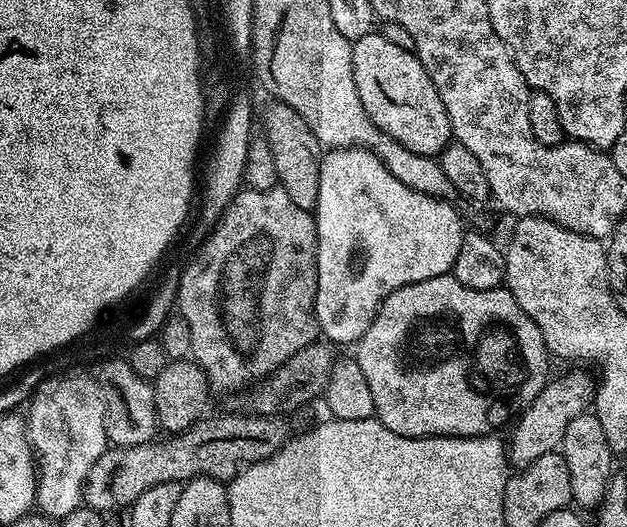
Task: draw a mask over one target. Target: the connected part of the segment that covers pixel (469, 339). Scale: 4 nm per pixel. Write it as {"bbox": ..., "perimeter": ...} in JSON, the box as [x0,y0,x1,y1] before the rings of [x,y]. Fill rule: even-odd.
{"bbox":[354,274,550,436],"perimeter":[[[451,274],[435,276],[426,282],[414,282],[410,286],[394,290],[380,303],[374,322],[370,322],[370,330],[362,334],[354,351],[354,359],[358,366],[362,366],[362,375],[366,378],[370,398],[374,398],[375,419],[379,420],[382,426],[386,426],[386,430],[394,430],[394,434],[399,436],[486,436],[495,433],[500,430],[496,428],[502,427],[503,424],[511,425],[525,408],[529,408],[550,379],[550,353],[542,338],[542,330],[538,330],[534,318],[530,318],[530,314],[526,314],[526,310],[518,306],[507,287],[470,290],[470,286],[462,286],[462,282],[458,282]]]}

